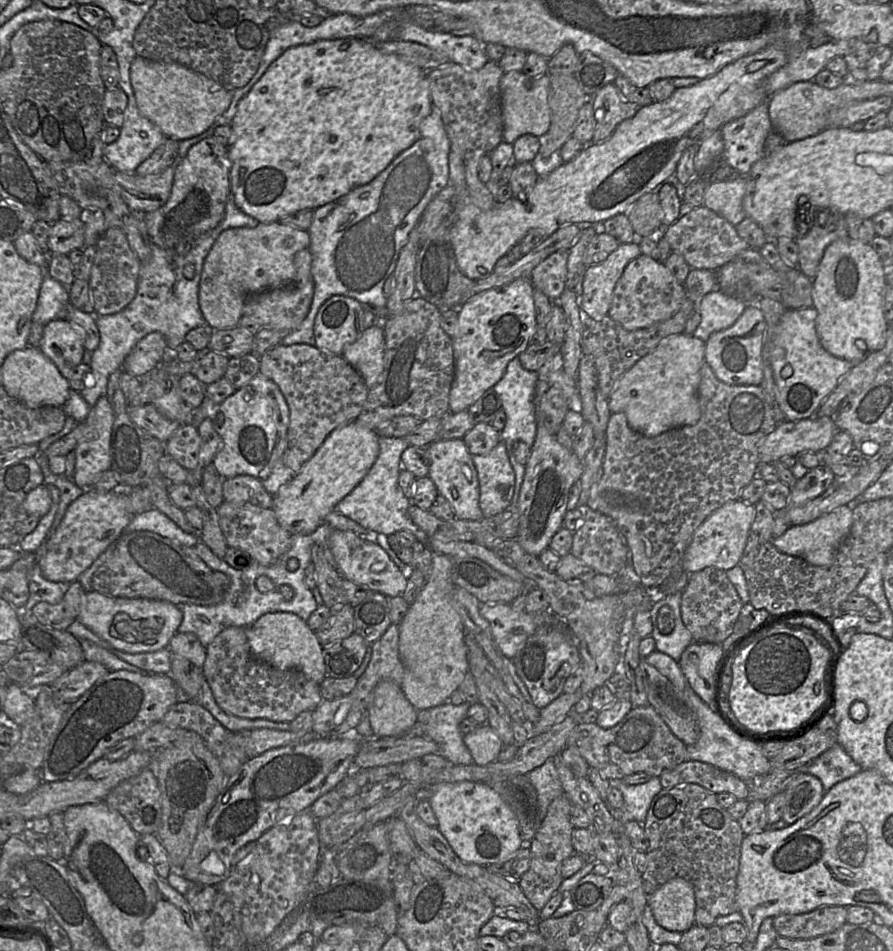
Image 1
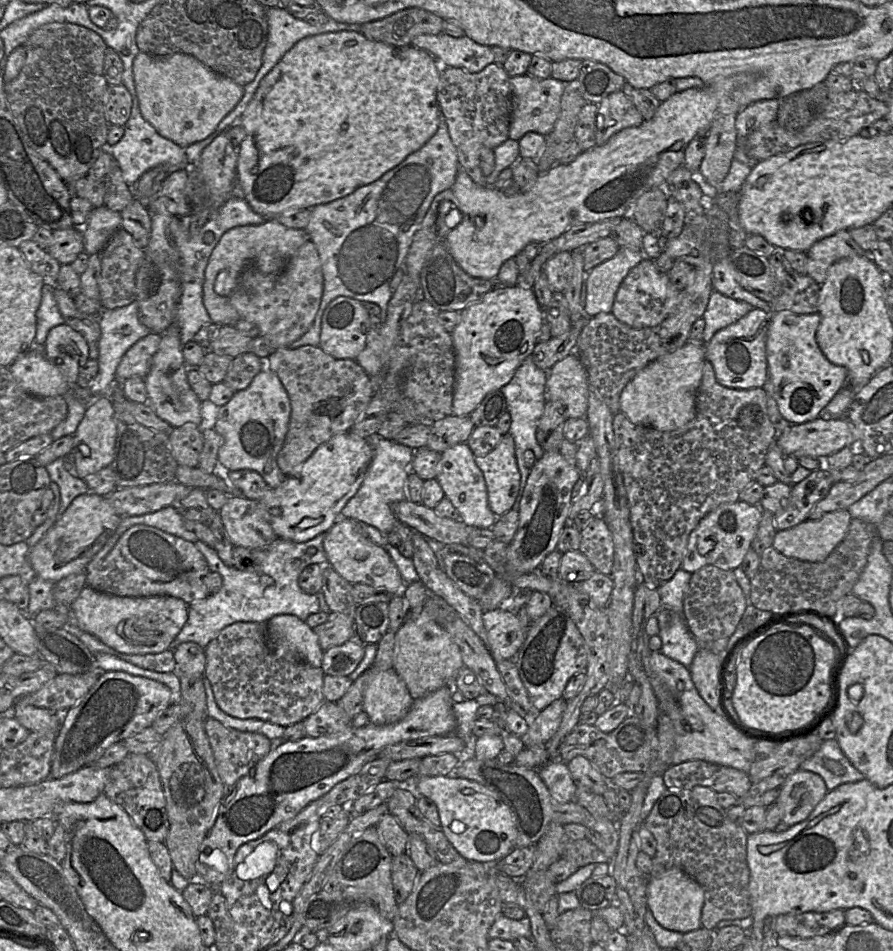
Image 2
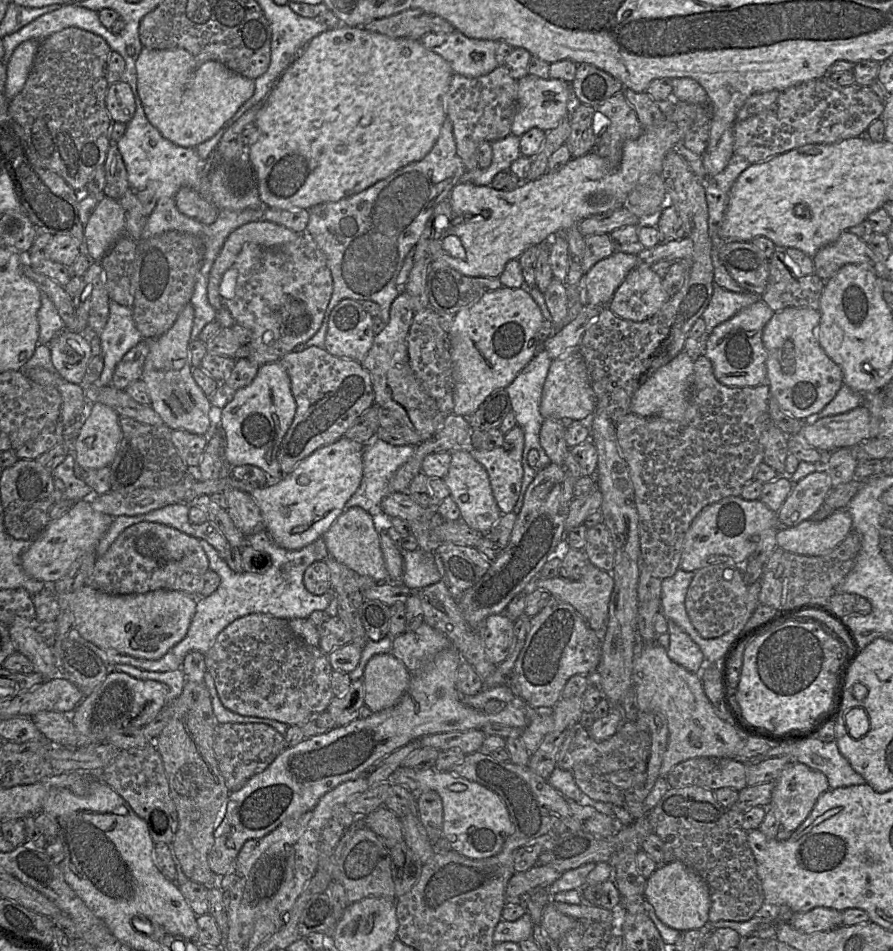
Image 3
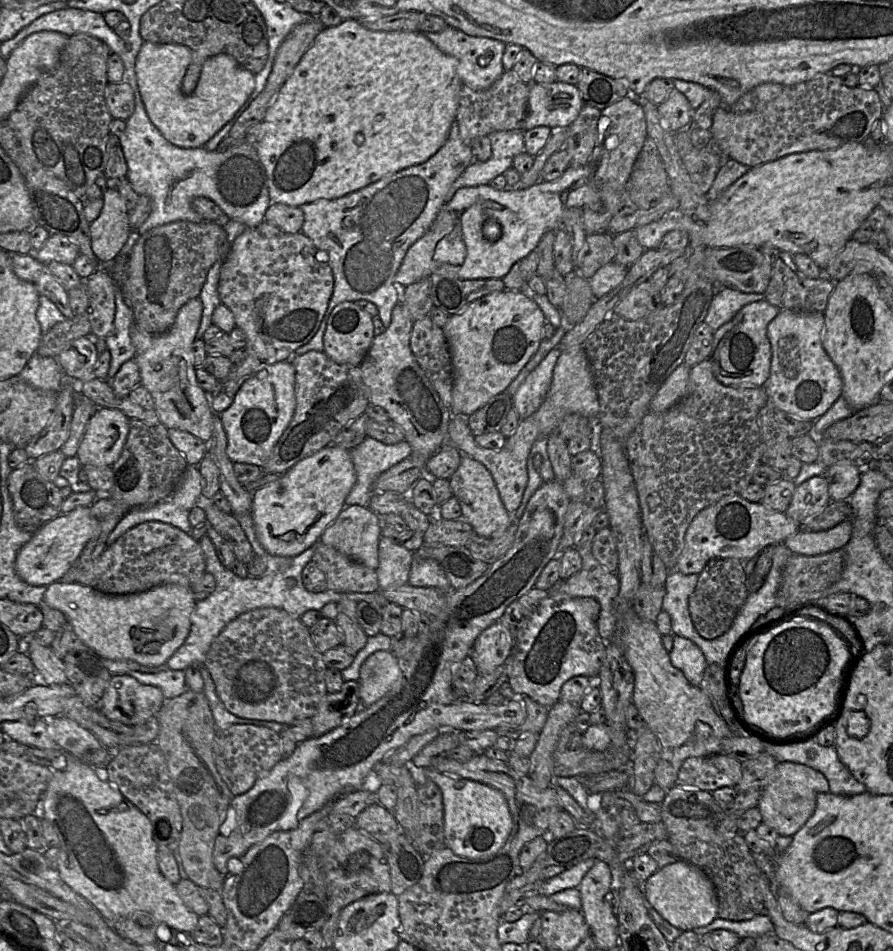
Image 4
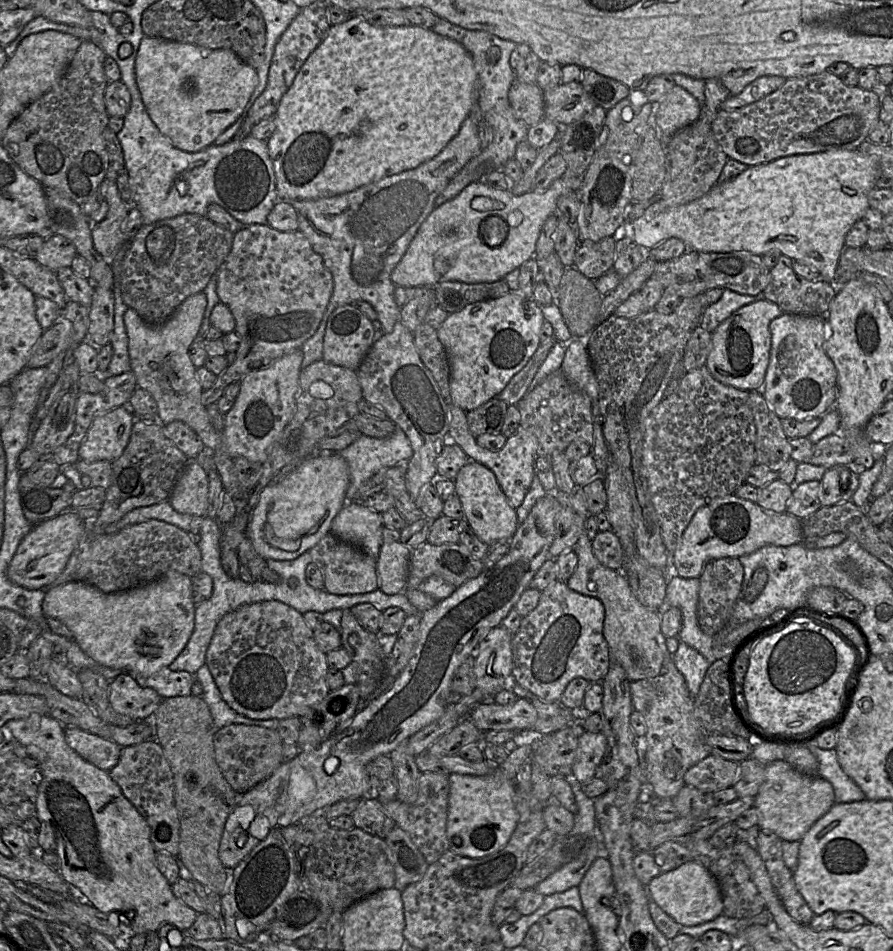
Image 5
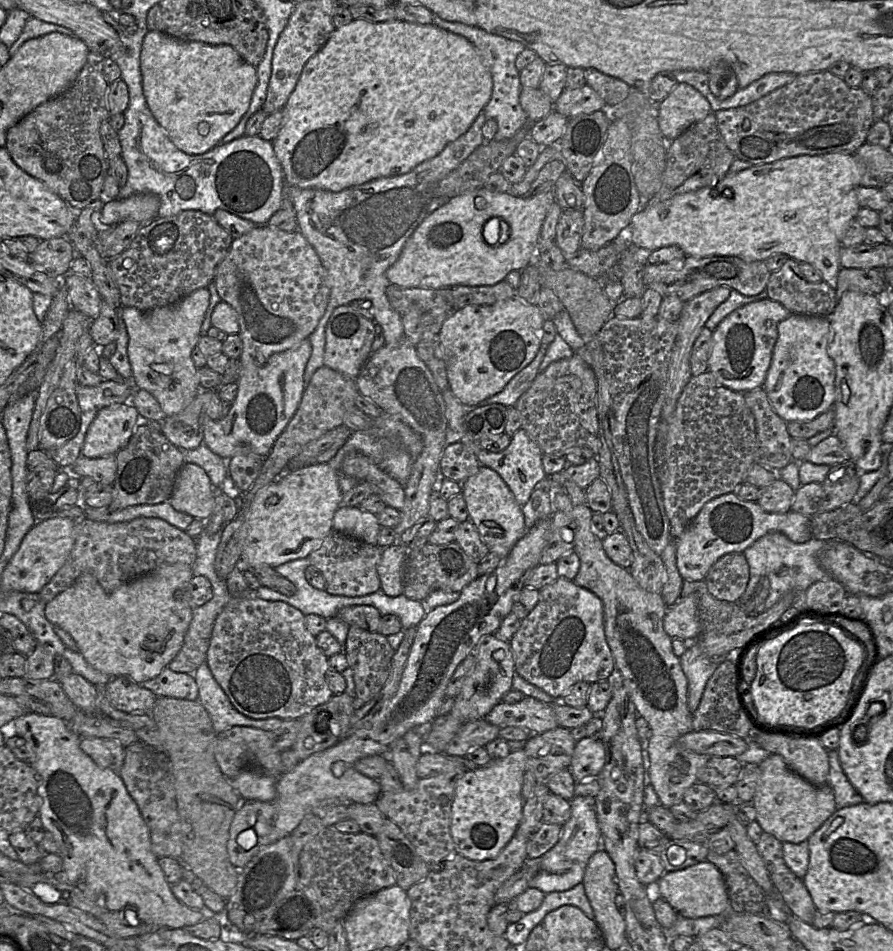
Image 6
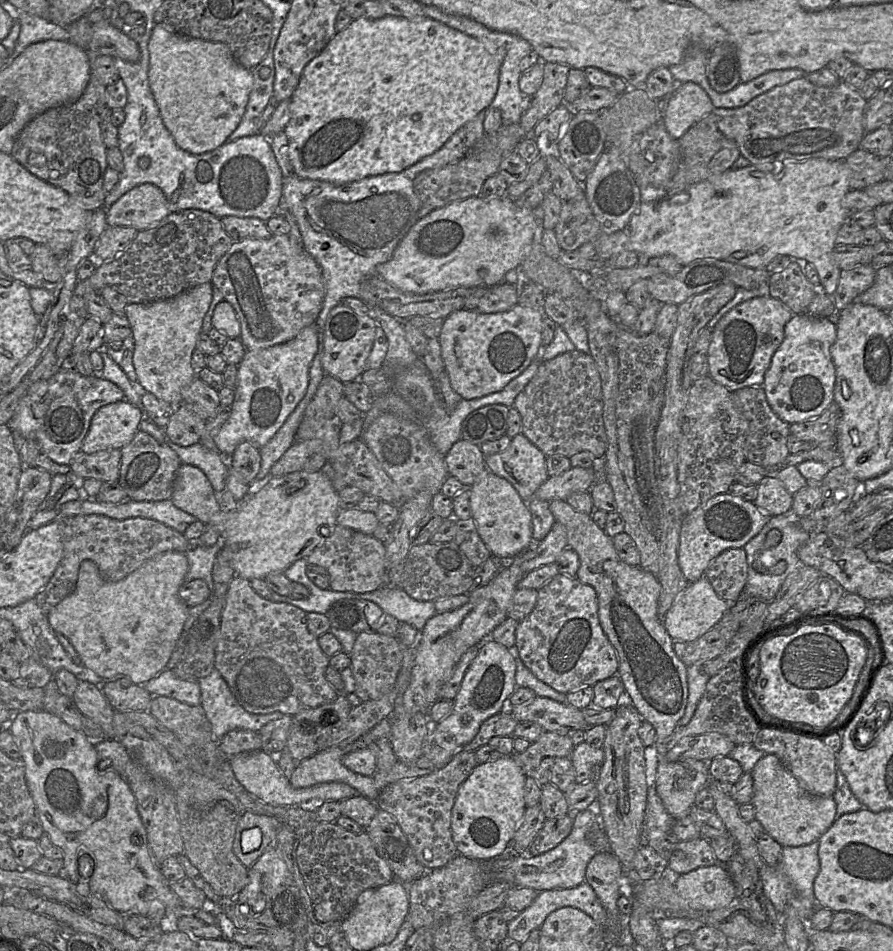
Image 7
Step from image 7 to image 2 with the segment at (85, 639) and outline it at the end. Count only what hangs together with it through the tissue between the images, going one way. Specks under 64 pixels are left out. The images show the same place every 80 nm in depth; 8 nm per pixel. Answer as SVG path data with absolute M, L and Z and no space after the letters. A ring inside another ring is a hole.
M85 586L72 604L70 622L118 652L145 655L169 649L187 619L188 604L179 598L113 596Z

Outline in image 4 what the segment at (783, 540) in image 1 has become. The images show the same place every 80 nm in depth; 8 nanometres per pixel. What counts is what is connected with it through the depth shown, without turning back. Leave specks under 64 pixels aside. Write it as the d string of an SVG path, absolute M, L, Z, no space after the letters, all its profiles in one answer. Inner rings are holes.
M847 520L820 532L798 530L782 544L794 555L818 556L843 549L850 539L851 531L851 522Z

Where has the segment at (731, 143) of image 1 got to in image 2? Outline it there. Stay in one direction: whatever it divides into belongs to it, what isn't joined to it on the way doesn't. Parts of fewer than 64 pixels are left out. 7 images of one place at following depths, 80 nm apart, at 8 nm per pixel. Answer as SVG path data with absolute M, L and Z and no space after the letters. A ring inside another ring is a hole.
M780 99L758 100L744 109L736 116L735 127L737 132L737 146L733 159L749 167L754 167L757 162L750 158L744 150L744 139L754 130L763 127L777 119Z

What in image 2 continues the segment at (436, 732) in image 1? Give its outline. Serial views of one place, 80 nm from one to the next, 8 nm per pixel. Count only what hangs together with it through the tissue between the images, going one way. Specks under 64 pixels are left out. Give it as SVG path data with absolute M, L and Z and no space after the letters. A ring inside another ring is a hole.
M484 692L476 699L454 702L453 712L456 718L455 734L464 742L464 749L459 754L462 758L474 758L477 737L472 733L474 721L478 719L477 710L483 705L495 706L503 703L495 695Z

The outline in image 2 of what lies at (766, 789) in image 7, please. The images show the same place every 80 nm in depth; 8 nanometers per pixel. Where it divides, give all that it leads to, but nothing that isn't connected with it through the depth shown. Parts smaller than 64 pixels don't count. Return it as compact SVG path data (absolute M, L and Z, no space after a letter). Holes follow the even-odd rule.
M798 769L788 775L775 801L781 808L782 822L791 827L804 821L827 792L823 778L816 773Z

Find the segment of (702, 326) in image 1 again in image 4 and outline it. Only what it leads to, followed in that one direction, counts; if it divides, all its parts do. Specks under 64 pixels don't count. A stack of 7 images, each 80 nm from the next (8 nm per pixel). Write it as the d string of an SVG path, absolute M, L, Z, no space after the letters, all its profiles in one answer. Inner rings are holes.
M724 287L713 296L704 323L716 331L729 322L745 305L761 300L764 300L764 293L743 293L730 287Z

